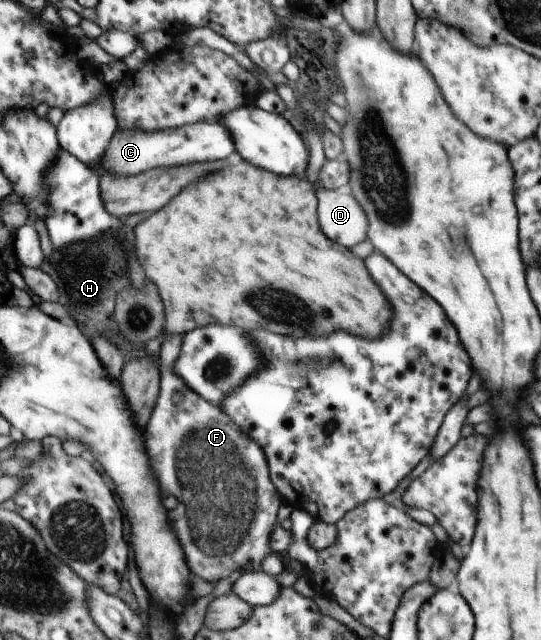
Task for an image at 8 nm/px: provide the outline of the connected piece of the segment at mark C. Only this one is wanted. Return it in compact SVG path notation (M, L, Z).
M218 121L217 123L196 122L158 132L142 132L138 128L117 130L105 151L104 172L113 176L135 176L156 168L171 168L192 163L206 163L226 159L235 151L233 137Z

